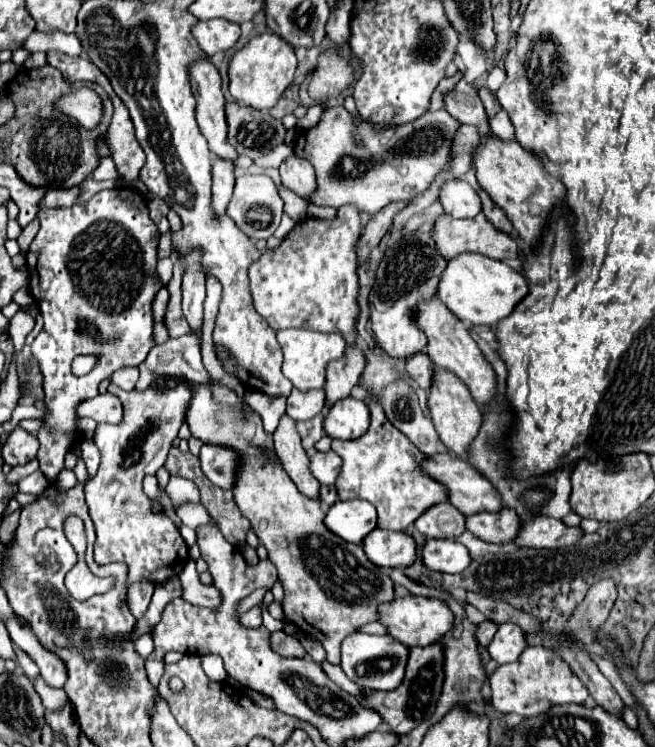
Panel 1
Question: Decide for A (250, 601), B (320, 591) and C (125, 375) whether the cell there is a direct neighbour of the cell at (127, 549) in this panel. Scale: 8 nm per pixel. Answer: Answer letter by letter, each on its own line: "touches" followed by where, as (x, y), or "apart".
A: apart
B: touches (188, 401)
C: touches (120, 387)

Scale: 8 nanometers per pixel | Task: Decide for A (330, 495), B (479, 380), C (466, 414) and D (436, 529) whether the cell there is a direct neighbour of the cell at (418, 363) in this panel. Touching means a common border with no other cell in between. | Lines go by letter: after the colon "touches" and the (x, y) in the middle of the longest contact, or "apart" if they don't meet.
A: apart
B: touches (428, 356)
C: touches (431, 378)
D: apart

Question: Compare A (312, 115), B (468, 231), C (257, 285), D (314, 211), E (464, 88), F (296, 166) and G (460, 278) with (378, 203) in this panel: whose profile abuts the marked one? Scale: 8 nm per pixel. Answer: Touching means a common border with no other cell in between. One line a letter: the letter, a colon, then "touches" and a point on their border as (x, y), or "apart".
A: touches (316, 123)
B: apart
C: touches (350, 205)
D: touches (322, 205)
E: touches (451, 115)
F: touches (315, 177)
G: apart

